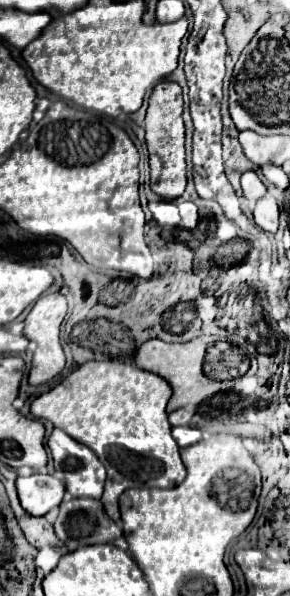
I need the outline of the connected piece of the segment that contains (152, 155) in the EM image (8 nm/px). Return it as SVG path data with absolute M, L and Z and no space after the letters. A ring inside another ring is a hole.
M163 80L153 88L145 118L145 138L151 164L151 190L161 198L179 198L185 192L185 128L181 120L183 98L181 88L175 82Z

